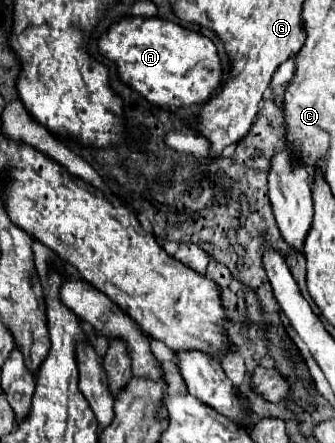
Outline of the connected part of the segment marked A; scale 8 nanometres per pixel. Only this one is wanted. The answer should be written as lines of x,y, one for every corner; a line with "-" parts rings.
135,17
115,23
99,39
99,51
117,63
121,81
161,107
203,105
217,93
215,89
223,81
217,45
209,37
161,17

